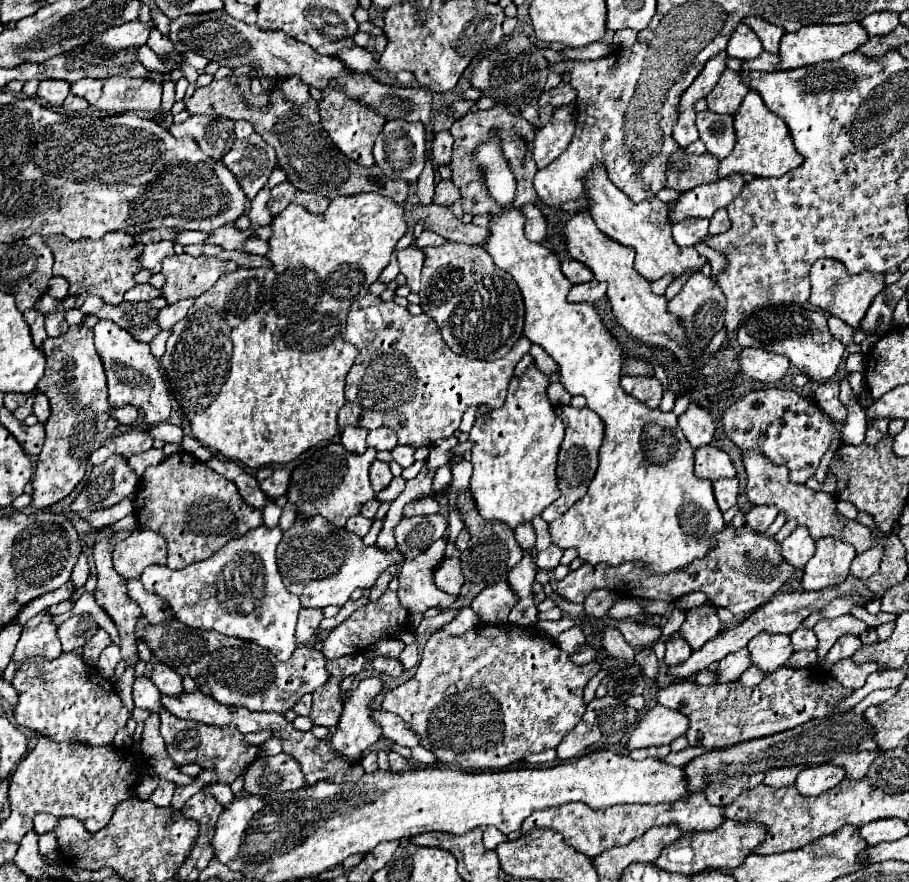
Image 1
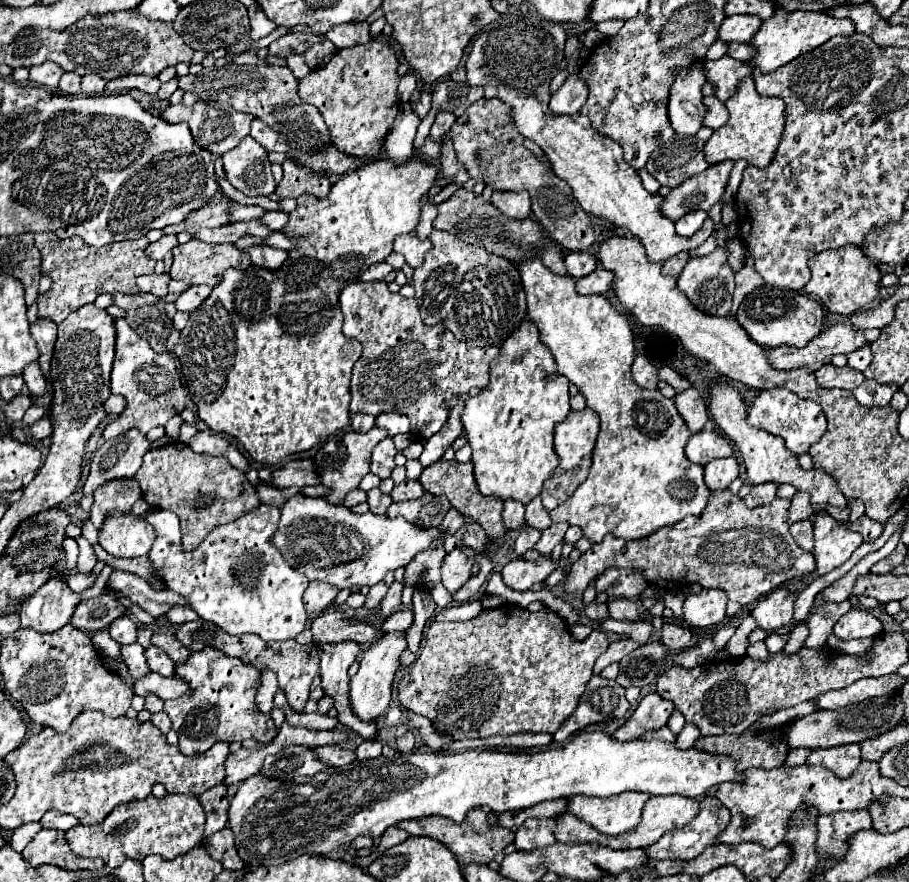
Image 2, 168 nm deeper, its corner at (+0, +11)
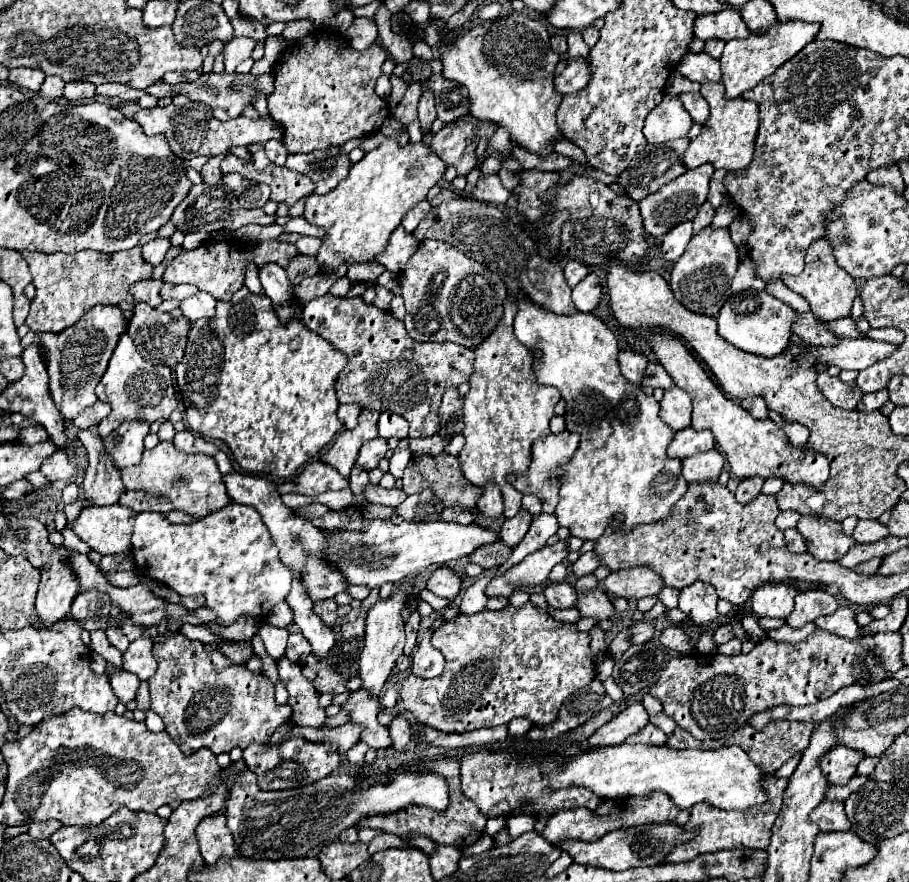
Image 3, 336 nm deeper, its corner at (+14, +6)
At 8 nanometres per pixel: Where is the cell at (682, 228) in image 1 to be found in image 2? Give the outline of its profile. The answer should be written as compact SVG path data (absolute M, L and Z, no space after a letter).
M690 212L688 216L682 216L678 222L676 222L676 234L678 236L684 236L684 238L690 238L692 234L696 234L702 226L702 222L706 220L706 212Z

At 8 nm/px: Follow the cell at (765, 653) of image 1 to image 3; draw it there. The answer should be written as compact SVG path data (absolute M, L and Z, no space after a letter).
M766 583L752 595L752 613L756 617L788 619L794 609L796 589L786 583Z

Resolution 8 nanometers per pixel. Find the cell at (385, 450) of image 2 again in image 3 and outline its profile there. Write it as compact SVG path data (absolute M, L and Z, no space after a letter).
M376 437L376 439L372 439L372 441L368 441L368 443L362 445L356 463L360 465L360 469L372 471L372 469L378 467L378 463L380 463L380 459L386 455L386 451L388 451L386 441L384 441L382 437Z

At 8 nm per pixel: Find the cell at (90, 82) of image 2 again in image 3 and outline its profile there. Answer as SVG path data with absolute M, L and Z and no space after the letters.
M72 81L66 83L64 89L64 99L68 101L84 101L84 99L92 99L94 97L94 85L92 83L84 83L84 81Z

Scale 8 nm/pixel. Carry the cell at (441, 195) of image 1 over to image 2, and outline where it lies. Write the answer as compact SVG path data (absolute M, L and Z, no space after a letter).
M450 130L446 132L444 140L442 140L442 154L440 154L440 166L442 166L442 176L450 178L452 182L456 182L458 186L464 186L468 182L468 172L466 168L462 168L462 164L458 164L454 146L450 144Z

